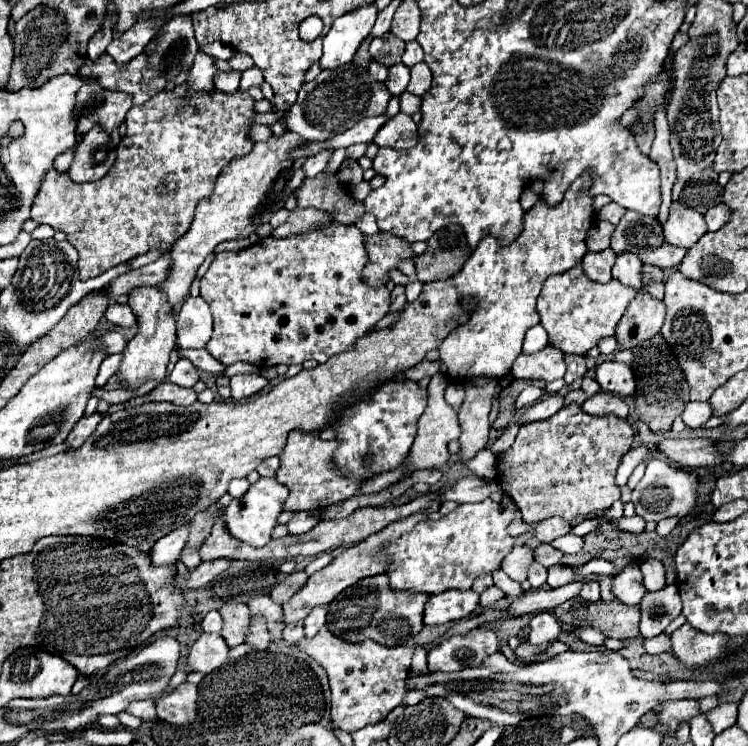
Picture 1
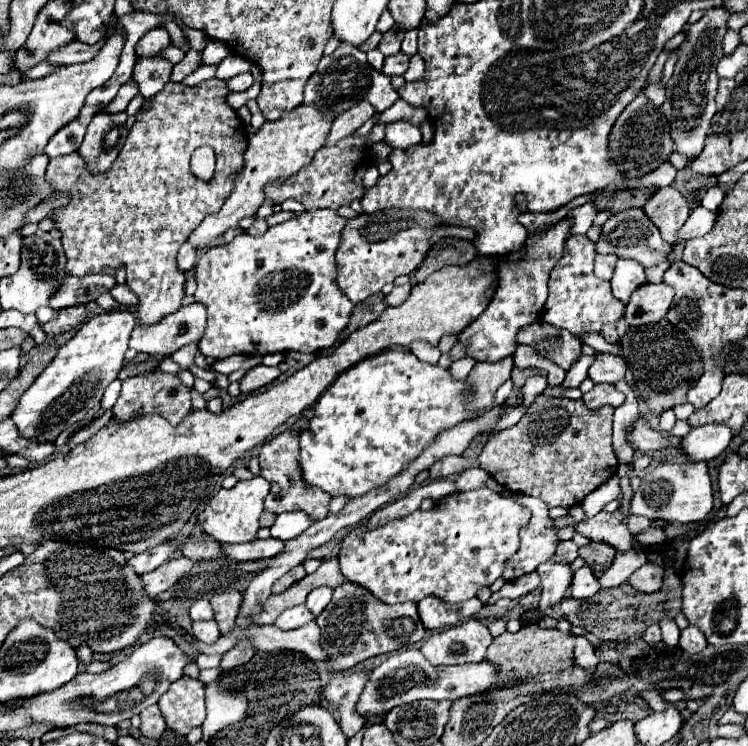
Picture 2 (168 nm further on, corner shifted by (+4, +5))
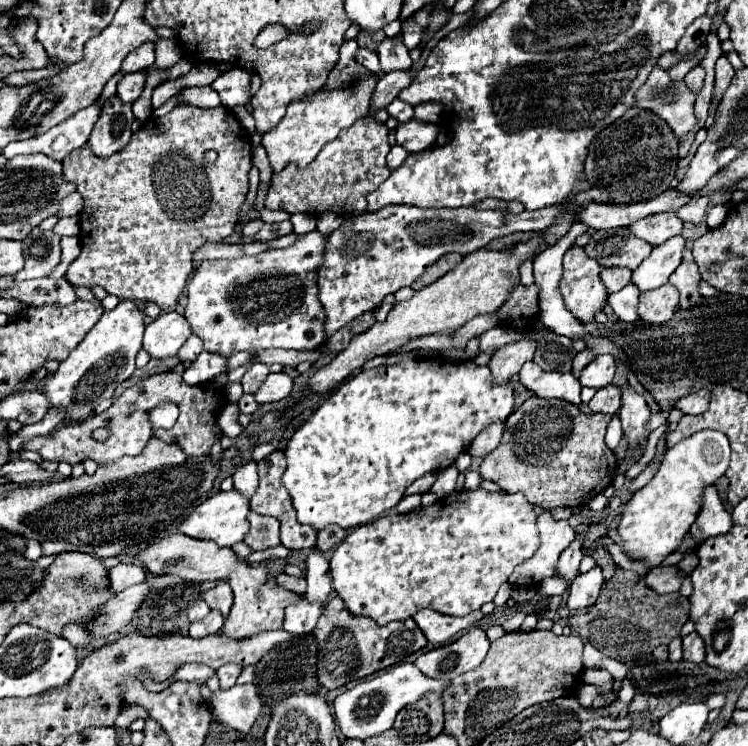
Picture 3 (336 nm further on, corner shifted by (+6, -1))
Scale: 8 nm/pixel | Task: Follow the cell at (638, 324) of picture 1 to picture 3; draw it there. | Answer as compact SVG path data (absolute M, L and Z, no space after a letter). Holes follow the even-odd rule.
M666 283L658 289L644 291L638 303L638 315L646 323L666 323L678 309L678 291Z

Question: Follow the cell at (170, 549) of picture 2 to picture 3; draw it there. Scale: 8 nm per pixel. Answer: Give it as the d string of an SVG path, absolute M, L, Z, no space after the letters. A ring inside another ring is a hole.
M120 563L120 565L110 569L108 577L110 577L110 587L118 593L118 591L122 591L122 589L126 589L130 585L142 583L146 579L146 569L140 567L140 565Z

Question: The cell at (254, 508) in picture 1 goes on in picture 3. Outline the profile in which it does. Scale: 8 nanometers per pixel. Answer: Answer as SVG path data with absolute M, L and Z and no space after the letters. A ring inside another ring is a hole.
M236 489L226 491L226 493L220 491L212 495L210 499L206 499L204 503L200 503L196 511L182 523L180 531L194 539L210 539L218 547L232 547L234 543L240 543L250 529L248 513L250 513L250 499L246 495L242 495Z

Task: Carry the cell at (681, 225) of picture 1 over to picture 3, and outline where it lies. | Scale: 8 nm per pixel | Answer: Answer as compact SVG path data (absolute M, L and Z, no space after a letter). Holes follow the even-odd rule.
M654 213L654 215L648 215L646 219L632 223L630 231L636 237L640 237L656 247L656 245L662 245L664 241L668 241L670 237L680 235L682 221L678 219L676 213Z

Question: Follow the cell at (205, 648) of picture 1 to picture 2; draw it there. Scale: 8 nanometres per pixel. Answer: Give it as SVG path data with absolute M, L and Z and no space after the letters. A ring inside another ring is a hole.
M208 619L208 621L194 621L192 623L192 633L198 641L204 641L204 643L214 643L218 637L220 637L220 629L216 625L214 619Z

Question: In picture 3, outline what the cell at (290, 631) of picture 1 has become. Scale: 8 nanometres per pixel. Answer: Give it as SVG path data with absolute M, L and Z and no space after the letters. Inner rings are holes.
M302 599L300 603L286 607L286 617L284 617L282 629L296 633L296 635L308 635L308 633L312 633L320 613L322 613L320 603L306 603L306 599Z

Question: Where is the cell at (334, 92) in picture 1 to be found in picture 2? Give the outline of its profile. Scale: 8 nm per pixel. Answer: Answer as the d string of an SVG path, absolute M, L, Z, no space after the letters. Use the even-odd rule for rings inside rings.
M340 45L332 55L324 57L318 71L308 79L308 85L304 89L304 105L312 103L318 107L332 107L332 115L340 115L360 101L372 103L374 109L382 113L392 107L396 99L400 99L400 95L392 89L390 77L370 67L370 63L366 61L366 53L360 51L356 45Z

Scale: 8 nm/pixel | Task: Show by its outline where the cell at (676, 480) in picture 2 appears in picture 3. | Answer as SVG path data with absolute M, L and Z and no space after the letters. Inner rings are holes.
M714 485L704 487L698 517L690 527L692 535L696 535L696 541L702 543L708 537L730 531L730 527L732 527L732 519L730 519L730 513L724 509L724 505L718 497L718 491L714 489Z

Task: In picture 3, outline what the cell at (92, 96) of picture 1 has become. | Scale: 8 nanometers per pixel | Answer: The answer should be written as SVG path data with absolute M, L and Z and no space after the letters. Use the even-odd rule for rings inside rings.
M134 73L124 75L124 79L117 85L116 95L122 103L134 103Z

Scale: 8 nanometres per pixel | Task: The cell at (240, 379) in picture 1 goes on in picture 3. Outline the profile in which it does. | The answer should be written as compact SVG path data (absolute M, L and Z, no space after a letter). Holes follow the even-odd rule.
M270 373L254 393L254 399L258 403L274 403L288 397L290 389L292 389L292 379L286 373Z

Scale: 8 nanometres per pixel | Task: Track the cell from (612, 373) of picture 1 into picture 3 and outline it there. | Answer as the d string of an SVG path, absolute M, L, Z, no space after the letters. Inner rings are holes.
M600 355L596 357L580 375L580 383L584 387L594 387L594 389L602 389L606 385L612 383L616 373L616 361L612 355Z

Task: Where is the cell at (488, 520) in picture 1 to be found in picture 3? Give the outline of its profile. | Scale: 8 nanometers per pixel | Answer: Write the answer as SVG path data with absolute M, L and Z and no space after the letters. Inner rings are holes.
M486 489L452 493L430 507L418 507L404 515L386 515L360 525L334 549L330 559L332 587L354 615L368 615L378 625L402 621L420 609L462 617L492 601L498 587L508 581L518 563L538 549L536 513L522 493L490 493Z

